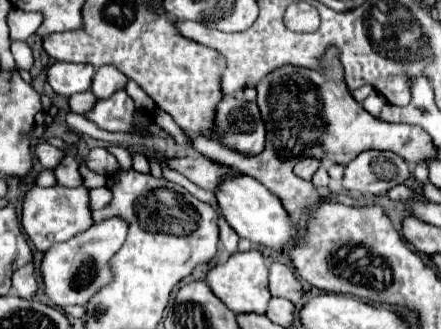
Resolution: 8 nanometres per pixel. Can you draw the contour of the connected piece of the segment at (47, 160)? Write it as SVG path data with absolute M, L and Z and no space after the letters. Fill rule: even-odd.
M39 143L35 147L35 155L45 169L55 169L59 165L59 161L65 157L65 151L61 151L49 143Z

